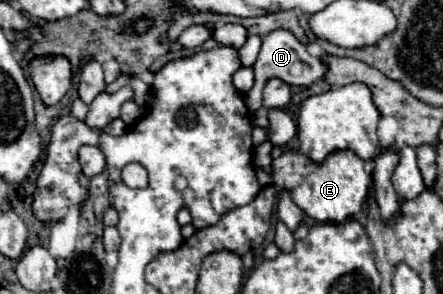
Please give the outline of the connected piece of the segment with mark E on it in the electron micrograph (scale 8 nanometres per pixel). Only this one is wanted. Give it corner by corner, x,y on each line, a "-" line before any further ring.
351,150
333,152
323,164
313,164
299,152
283,152
271,162
273,186
287,190
291,200
317,222
345,222
355,216
365,202
365,196
373,184
365,172
365,162

